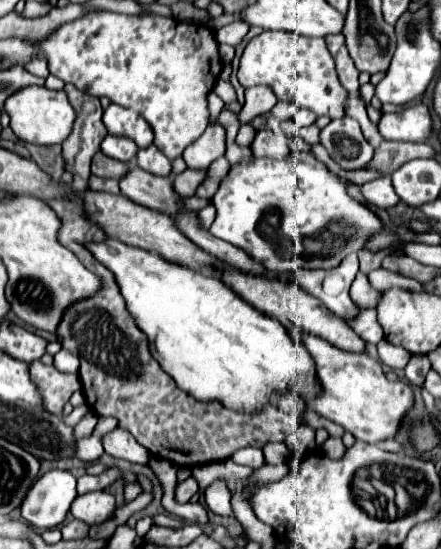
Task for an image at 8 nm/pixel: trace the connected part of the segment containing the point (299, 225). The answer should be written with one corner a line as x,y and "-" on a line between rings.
294,152
294,154
292,154
290,158
286,158
286,160
254,158
252,162
242,162
242,164
238,164
238,166
230,168
226,180
220,184
218,192
216,192
214,198
212,198
212,202
214,202
218,214
216,214
214,224
210,226
210,232
212,232
216,238
222,238
222,240
226,240
226,242
230,242
230,244
234,244
234,246
246,250
248,256
254,256
254,260
258,260
258,262
260,262
266,270
270,270
270,272
284,274
284,272
298,272
298,270
304,270
304,268
334,268
334,266
338,266
338,264
342,262
342,258
348,256
350,252
360,252
362,246
364,246
364,242
366,242
372,234
376,234
378,230
384,228
382,222
378,220
378,216
376,216
374,212
370,212
364,204
352,200
352,198
346,194
344,182
346,182
346,178
340,178
340,176
328,172
328,168
326,168
320,160
316,160
314,154
298,154
298,152

